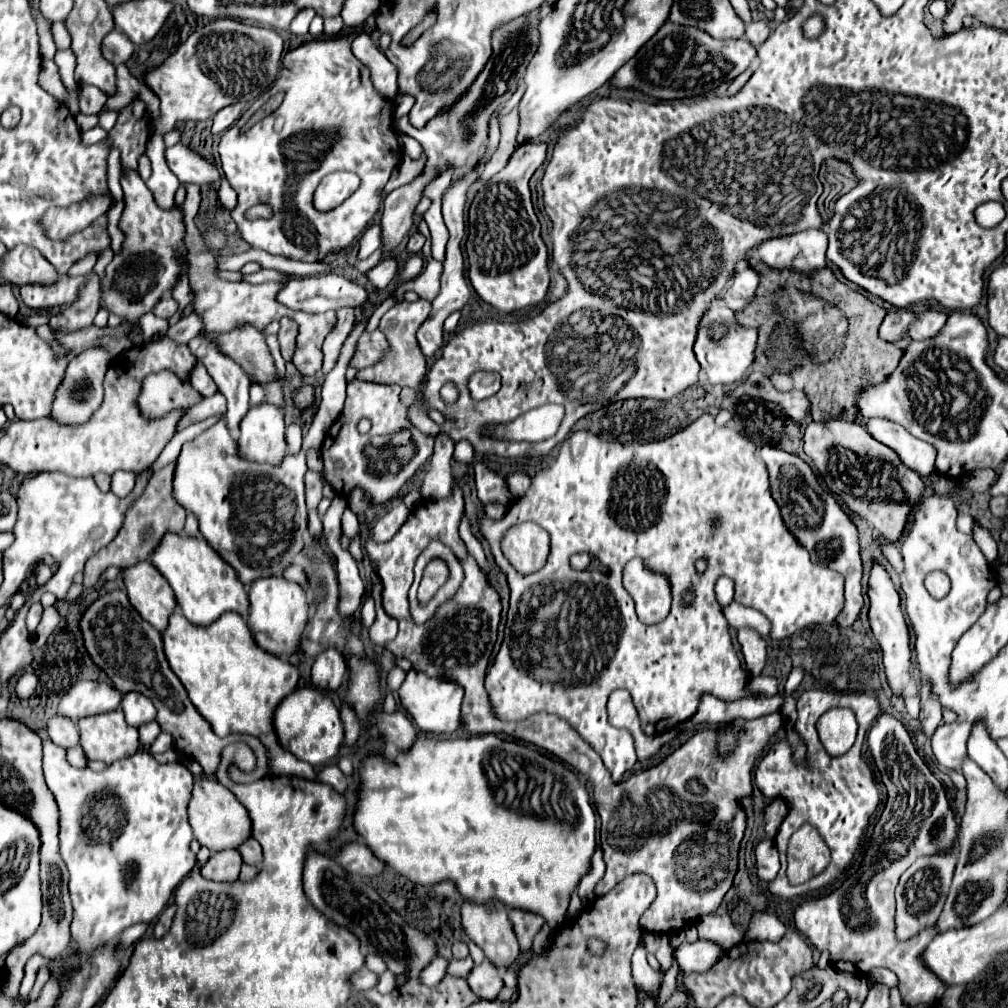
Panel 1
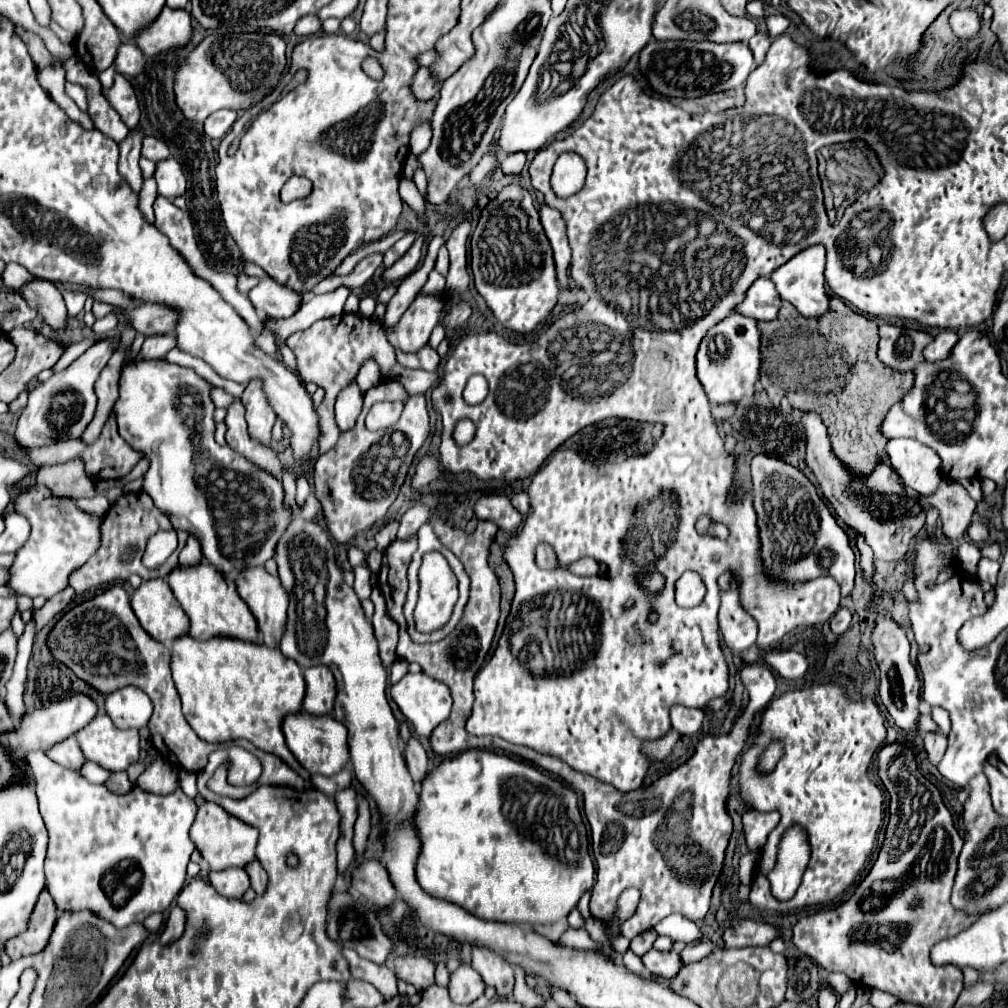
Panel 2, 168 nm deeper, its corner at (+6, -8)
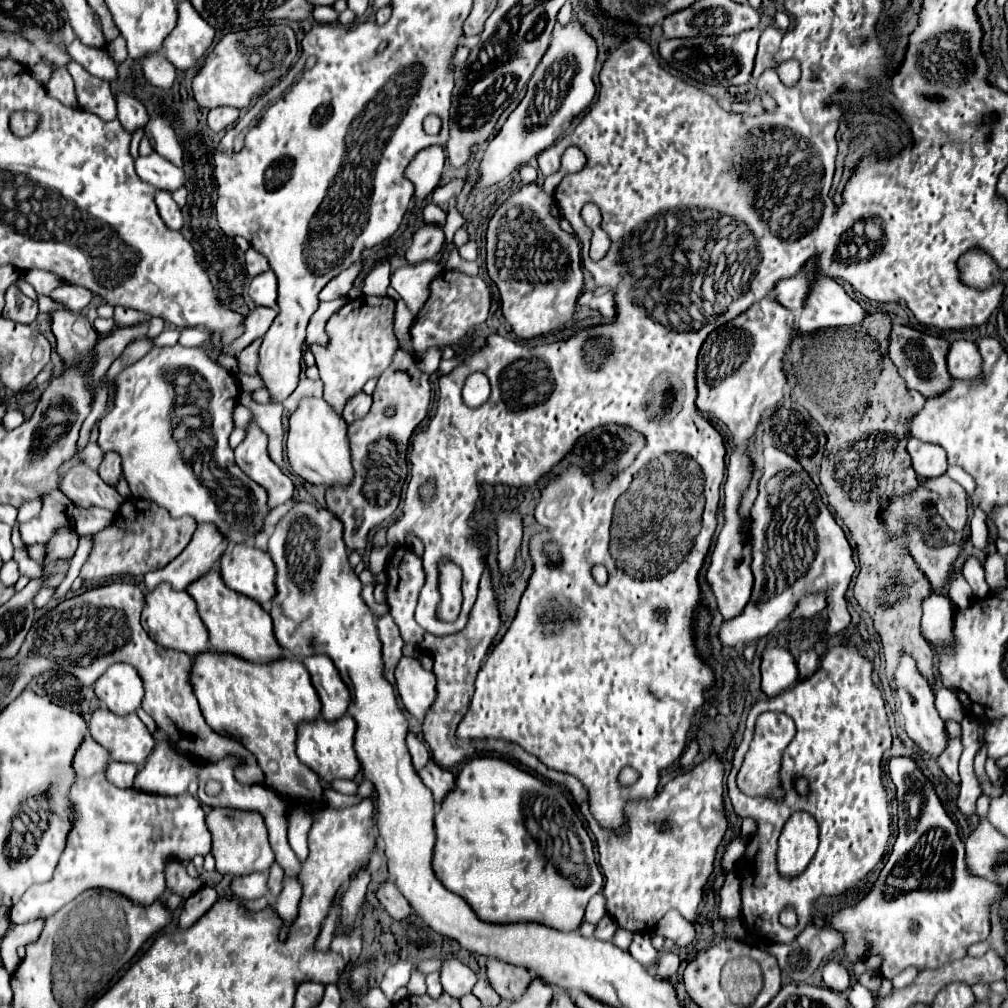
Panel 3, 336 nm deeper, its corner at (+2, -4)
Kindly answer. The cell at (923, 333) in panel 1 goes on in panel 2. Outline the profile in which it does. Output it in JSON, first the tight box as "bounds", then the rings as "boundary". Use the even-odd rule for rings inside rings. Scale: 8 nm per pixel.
{"bounds":[925,330,959,362],"boundary":[[[943,330],[939,332],[933,342],[925,348],[925,358],[927,362],[941,362],[945,358],[949,358],[949,354],[953,352],[953,346],[959,342],[959,334],[955,330]]]}

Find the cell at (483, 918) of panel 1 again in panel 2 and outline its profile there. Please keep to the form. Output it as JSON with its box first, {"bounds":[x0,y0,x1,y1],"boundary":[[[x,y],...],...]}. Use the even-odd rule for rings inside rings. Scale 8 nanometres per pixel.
{"bounds":[471,948,515,998],"boundary":[[[473,948],[471,954],[473,954],[471,966],[481,974],[485,984],[493,986],[499,996],[503,998],[509,996],[513,992],[513,982],[515,982],[515,974],[509,962],[505,962],[501,956],[497,956],[487,948]]]}

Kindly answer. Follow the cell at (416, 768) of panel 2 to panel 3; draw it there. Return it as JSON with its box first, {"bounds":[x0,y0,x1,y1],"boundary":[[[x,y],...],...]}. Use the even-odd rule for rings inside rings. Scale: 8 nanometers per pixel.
{"bounds":[419,760,455,804],"boundary":[[[429,760],[429,764],[425,764],[419,770],[419,778],[433,792],[433,798],[437,804],[441,802],[441,798],[445,798],[445,794],[453,788],[453,782],[455,782],[455,776],[443,770],[441,766],[437,766],[433,760]]]}

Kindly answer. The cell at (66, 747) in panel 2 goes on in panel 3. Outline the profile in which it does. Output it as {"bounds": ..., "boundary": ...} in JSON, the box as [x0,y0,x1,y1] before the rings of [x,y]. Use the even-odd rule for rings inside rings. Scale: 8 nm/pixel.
{"bounds":[73,738,109,778],"boundary":[[[85,738],[77,752],[75,752],[75,758],[73,758],[73,770],[77,776],[83,776],[83,778],[89,778],[97,772],[105,772],[105,766],[107,766],[107,760],[109,760],[109,752],[103,750],[103,746],[99,746],[93,738]]]}

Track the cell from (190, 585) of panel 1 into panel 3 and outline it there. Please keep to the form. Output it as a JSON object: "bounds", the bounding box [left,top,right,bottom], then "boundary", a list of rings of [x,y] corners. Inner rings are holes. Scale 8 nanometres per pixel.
{"bounds":[187,570,281,662],"boundary":[[[209,570],[195,582],[187,586],[187,594],[195,600],[199,616],[209,630],[209,644],[217,652],[239,654],[251,662],[269,662],[281,658],[281,646],[273,636],[273,624],[269,612],[263,610],[259,602],[253,598],[245,598],[237,594],[229,586],[225,586],[219,570]]]}

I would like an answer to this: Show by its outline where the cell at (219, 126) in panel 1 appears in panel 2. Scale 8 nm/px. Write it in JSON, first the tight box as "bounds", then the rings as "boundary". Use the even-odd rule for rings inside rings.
{"bounds":[205,110,237,140],"boundary":[[[217,110],[205,120],[205,134],[209,138],[219,138],[221,140],[229,132],[229,128],[233,126],[235,120],[237,120],[237,112],[233,112],[233,110]]]}

